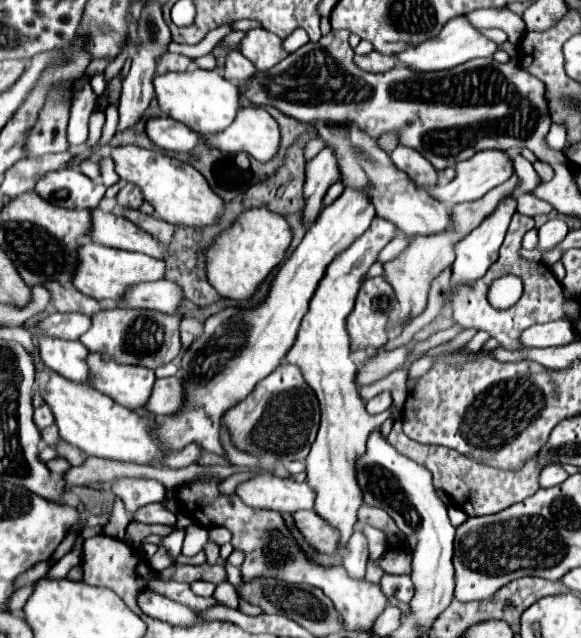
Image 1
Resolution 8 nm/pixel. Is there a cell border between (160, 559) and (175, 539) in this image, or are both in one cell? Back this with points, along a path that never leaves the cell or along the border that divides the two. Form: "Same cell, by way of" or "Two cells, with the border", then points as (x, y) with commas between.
Two cells, with the border (160, 546), (164, 547), (168, 551), (168, 554), (172, 557), (172, 559), (174, 559), (175, 562)

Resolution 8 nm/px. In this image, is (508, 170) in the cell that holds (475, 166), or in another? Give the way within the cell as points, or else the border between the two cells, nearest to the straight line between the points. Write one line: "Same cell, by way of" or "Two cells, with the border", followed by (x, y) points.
Same cell, by way of (492, 173)

